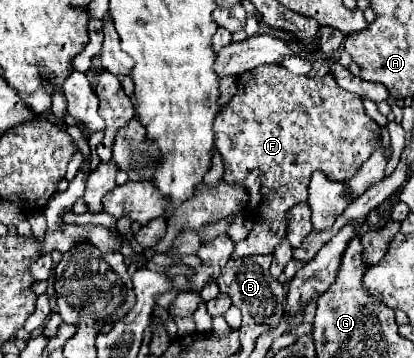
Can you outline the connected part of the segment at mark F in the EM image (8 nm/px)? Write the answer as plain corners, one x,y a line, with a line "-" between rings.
260,65
244,75
238,75
238,91
216,115
214,133
216,149
224,159
224,179
230,185
244,185
248,193
248,203
244,213
252,217
252,229
246,239
236,241
236,251
232,259
242,259
248,255
272,255
280,241
284,241
288,211
296,203
308,201
308,179
314,171
322,171
328,179
348,181
360,169
374,149
382,145
378,123
370,119
362,107
362,99
356,93
344,91
334,75
308,77
294,75
282,65

